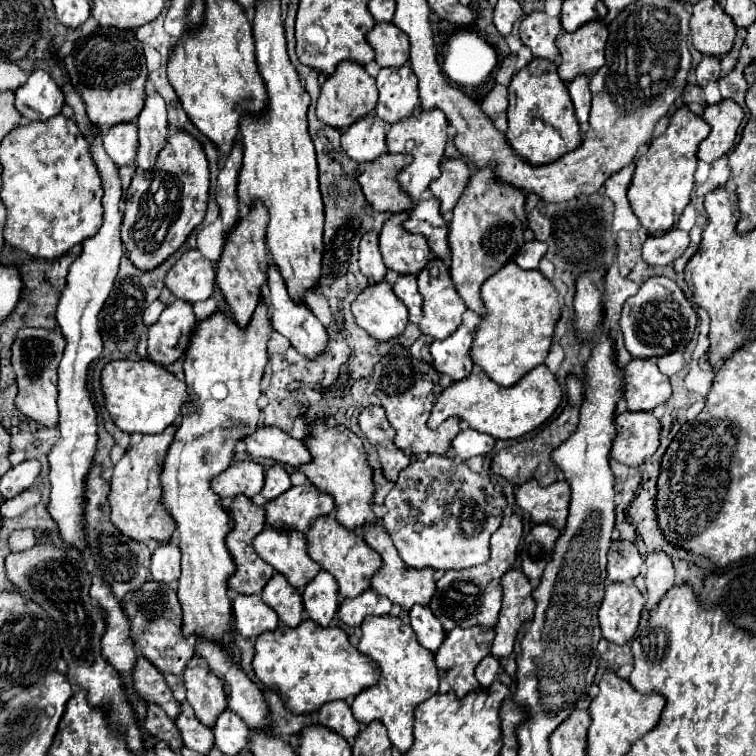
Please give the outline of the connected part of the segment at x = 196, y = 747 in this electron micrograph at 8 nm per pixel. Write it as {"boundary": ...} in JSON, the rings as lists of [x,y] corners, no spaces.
{"boundary":[[[184,701],[182,703],[182,713],[176,717],[176,725],[182,733],[182,739],[184,739],[184,745],[196,753],[202,753],[202,755],[208,755],[208,751],[214,747],[214,739],[212,739],[212,729],[202,725],[192,707],[188,707],[188,703]]]}

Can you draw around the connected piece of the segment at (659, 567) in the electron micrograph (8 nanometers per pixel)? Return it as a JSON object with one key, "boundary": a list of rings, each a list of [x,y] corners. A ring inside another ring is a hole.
{"boundary":[[[654,551],[646,557],[646,589],[648,589],[648,609],[654,609],[662,595],[674,585],[672,559],[664,551]]]}

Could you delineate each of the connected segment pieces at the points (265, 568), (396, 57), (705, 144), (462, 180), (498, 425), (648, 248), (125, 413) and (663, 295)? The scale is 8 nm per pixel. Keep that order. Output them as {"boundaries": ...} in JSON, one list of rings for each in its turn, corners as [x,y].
{"boundaries":[[[[238,495],[232,501],[230,507],[230,515],[234,519],[234,529],[228,533],[226,537],[226,545],[234,557],[236,563],[236,573],[228,579],[228,587],[234,589],[240,595],[260,595],[264,585],[268,583],[268,579],[274,575],[272,565],[268,565],[264,559],[260,559],[252,547],[252,539],[266,527],[266,513],[264,507],[256,507],[246,495]]],[[[376,23],[366,35],[368,43],[376,51],[374,61],[380,67],[402,67],[408,61],[408,35],[392,23]]],[[[724,99],[716,105],[708,105],[704,111],[704,119],[712,127],[712,131],[700,143],[698,159],[710,165],[712,161],[720,159],[734,147],[738,127],[744,119],[744,111],[736,101]]],[[[444,159],[440,163],[440,169],[442,175],[430,183],[430,191],[434,197],[440,199],[440,211],[448,213],[454,209],[460,195],[464,193],[472,169],[462,159]]],[[[546,365],[532,369],[526,377],[522,377],[510,389],[502,389],[484,371],[478,371],[478,373],[472,373],[468,379],[454,381],[450,387],[446,387],[440,393],[438,401],[432,407],[428,427],[436,429],[448,417],[458,417],[466,421],[472,429],[460,431],[456,439],[452,441],[452,447],[456,449],[458,457],[466,461],[470,457],[490,453],[494,449],[496,439],[518,439],[530,433],[532,429],[540,427],[556,411],[556,407],[560,405],[560,399],[562,399],[562,389]]],[[[674,227],[660,237],[648,237],[642,245],[642,259],[648,265],[670,265],[686,251],[688,243],[688,233]]],[[[112,361],[102,371],[102,391],[106,399],[106,409],[112,421],[126,433],[158,433],[168,425],[176,423],[176,417],[182,413],[182,407],[190,401],[186,395],[186,383],[176,379],[168,369],[152,361]]],[[[650,277],[636,295],[628,297],[622,307],[620,329],[624,333],[626,349],[632,357],[640,359],[658,359],[662,355],[684,349],[696,329],[696,311],[690,301],[684,297],[684,291],[668,277]]]]}

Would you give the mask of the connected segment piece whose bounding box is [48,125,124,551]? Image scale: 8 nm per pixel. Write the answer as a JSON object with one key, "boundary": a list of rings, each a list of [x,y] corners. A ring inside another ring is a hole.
{"boundary":[[[94,125],[94,139],[90,141],[90,155],[102,177],[102,185],[104,185],[104,197],[102,197],[104,223],[94,237],[82,243],[80,255],[70,265],[70,271],[66,277],[68,283],[62,291],[58,311],[56,311],[58,327],[62,329],[64,339],[66,339],[66,349],[64,349],[64,357],[58,367],[58,411],[60,411],[58,429],[60,429],[60,435],[52,451],[48,453],[48,463],[50,463],[48,513],[56,521],[62,539],[78,551],[86,549],[84,477],[88,475],[94,463],[94,453],[96,453],[96,443],[98,443],[96,411],[94,411],[94,403],[90,401],[90,391],[86,389],[86,375],[88,375],[90,363],[102,353],[102,339],[98,333],[98,313],[112,291],[112,283],[116,279],[116,271],[124,255],[124,247],[120,241],[122,183],[120,183],[116,163],[112,163],[112,159],[108,159],[104,151],[100,129],[96,125]]]}

